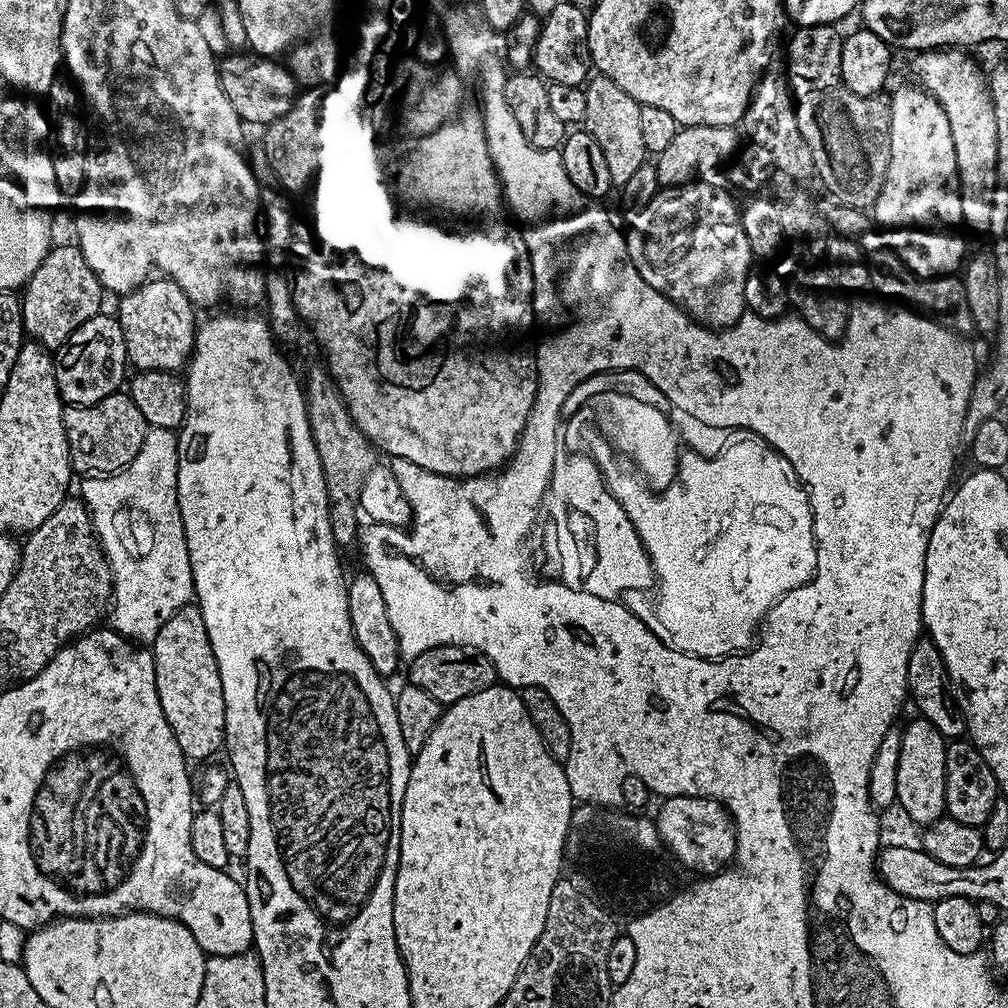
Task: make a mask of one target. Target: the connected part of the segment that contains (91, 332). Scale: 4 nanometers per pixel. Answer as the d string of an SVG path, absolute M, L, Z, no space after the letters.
M101 314L82 322L82 326L78 326L78 330L74 330L64 345L54 352L52 369L61 401L65 405L75 406L93 404L106 398L125 383L124 368L127 364L126 342L115 315Z

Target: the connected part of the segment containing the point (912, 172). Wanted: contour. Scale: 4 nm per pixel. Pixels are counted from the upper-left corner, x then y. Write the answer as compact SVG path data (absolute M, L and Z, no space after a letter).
M916 82L911 83L900 84L890 92L888 165L880 192L876 196L875 204L871 205L870 212L875 223L883 229L885 244L898 254L898 258L911 272L929 278L946 276L955 273L966 260L964 240L960 237L964 219L956 171L954 138L950 134L950 122L946 118L946 110L942 110L940 103L923 86Z

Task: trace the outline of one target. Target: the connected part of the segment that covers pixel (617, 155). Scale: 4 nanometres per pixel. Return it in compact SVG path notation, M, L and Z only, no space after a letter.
M596 74L587 81L584 88L586 94L586 118L583 131L596 139L602 146L602 154L606 157L606 166L610 166L610 178L613 185L626 186L630 178L640 176L640 167L644 164L646 153L642 142L642 118L638 115L641 104L618 82L614 82L607 74Z

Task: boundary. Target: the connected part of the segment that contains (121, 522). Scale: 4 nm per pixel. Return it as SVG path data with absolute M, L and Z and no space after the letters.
M149 428L146 434L146 442L142 442L142 450L134 454L132 461L120 472L114 472L110 476L97 476L83 481L78 492L79 499L83 500L88 513L92 515L92 529L96 532L96 539L100 541L104 555L108 557L108 565L112 571L112 603L110 605L111 627L120 635L128 637L133 642L150 642L162 630L162 626L171 616L179 610L183 604L193 599L192 567L190 566L190 554L186 550L186 534L182 526L182 514L178 510L178 436L171 428Z

